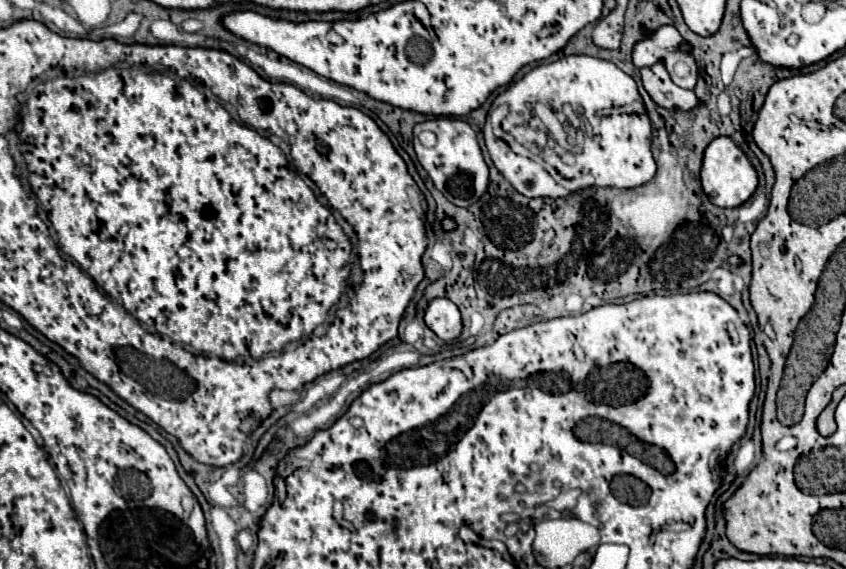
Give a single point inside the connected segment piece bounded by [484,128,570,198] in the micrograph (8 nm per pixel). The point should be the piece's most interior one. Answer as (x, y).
(530, 179)

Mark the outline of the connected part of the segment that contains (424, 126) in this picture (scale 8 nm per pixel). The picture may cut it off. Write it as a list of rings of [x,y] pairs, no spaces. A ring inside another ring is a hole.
[[[438,116],[438,118],[430,118],[426,122],[420,122],[414,126],[414,150],[416,150],[416,156],[420,160],[420,164],[424,166],[424,170],[428,172],[428,176],[432,178],[434,186],[456,206],[470,206],[474,204],[484,192],[486,192],[486,186],[488,186],[488,166],[482,158],[482,152],[480,152],[480,146],[478,146],[478,140],[476,140],[476,132],[468,126],[468,122],[460,120],[460,118],[444,118],[444,116]],[[422,130],[432,130],[438,138],[436,146],[432,148],[426,148],[420,144],[418,140],[418,134]]]

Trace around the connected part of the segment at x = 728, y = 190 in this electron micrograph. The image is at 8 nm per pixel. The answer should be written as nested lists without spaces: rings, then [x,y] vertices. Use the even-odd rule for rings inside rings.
[[[720,136],[714,138],[706,152],[704,152],[704,164],[702,164],[702,188],[708,194],[710,202],[720,208],[736,208],[742,206],[758,188],[758,174],[748,156],[734,144],[732,138]]]

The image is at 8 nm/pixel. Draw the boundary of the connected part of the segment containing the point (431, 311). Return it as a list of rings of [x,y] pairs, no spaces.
[[[448,298],[430,300],[424,312],[424,322],[442,340],[454,340],[462,332],[460,312]]]

